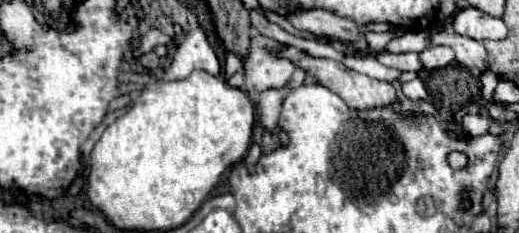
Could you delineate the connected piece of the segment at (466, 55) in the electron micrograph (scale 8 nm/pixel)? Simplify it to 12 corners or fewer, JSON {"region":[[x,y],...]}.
{"region":[[438,32],[432,44],[454,48],[456,60],[468,70],[488,70],[488,52],[482,42]]}

